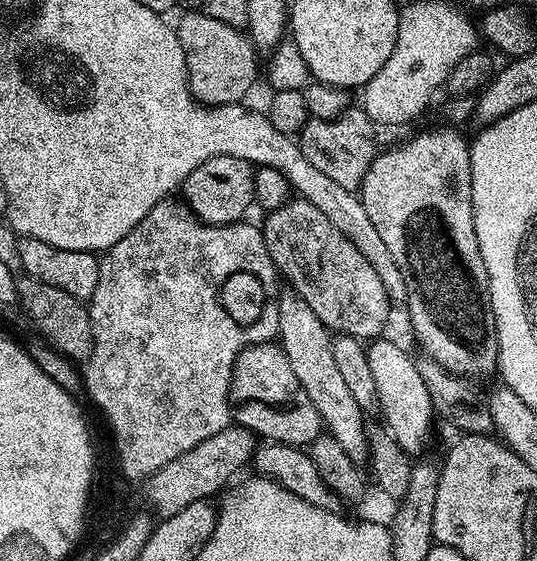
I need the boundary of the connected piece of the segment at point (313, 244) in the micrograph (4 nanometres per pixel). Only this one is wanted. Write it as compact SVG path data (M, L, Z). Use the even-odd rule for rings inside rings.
M295 197L281 204L276 211L266 212L265 218L267 220L261 223L263 240L276 272L286 282L287 279L291 282L290 290L300 295L305 305L317 313L328 331L360 341L371 341L384 334L383 326L386 325L393 306L390 294L381 277L377 277L377 269L373 269L373 265L361 257L361 249L357 249L357 245L353 245L353 241L349 241L349 237L345 237L345 233L334 226L333 221L329 221L329 217L317 209L317 205Z

